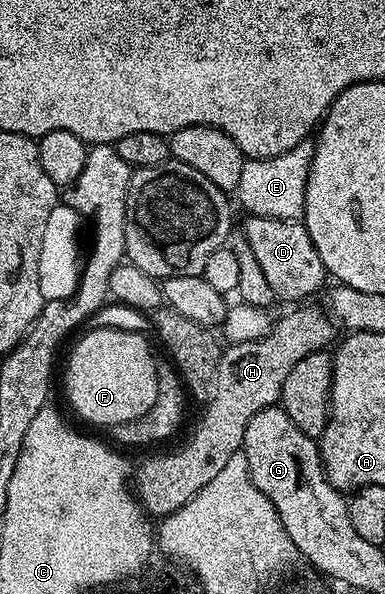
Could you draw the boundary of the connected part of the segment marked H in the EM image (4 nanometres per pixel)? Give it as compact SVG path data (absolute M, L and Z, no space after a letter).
M306 306L295 307L298 309L287 316L279 315L262 337L229 345L218 359L216 378L212 378L210 394L204 400L206 409L190 441L179 452L154 456L136 468L132 476L132 491L142 509L151 517L161 518L180 510L184 502L204 490L204 486L208 486L208 482L212 482L212 478L216 478L218 471L228 463L228 458L241 452L248 422L260 410L273 408L281 401L284 378L288 378L292 366L296 366L300 358L329 349L335 343L335 321L321 307L302 307Z

